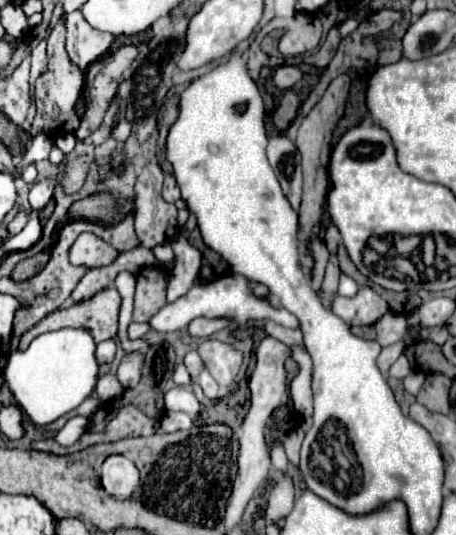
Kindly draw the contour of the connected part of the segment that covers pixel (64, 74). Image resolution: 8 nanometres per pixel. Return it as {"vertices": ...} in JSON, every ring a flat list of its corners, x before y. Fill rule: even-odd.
{"vertices":[[60,21,48,37,48,71,36,81,38,113,30,127,32,139,38,133,42,133,42,131,46,133,50,129,54,129,54,135,64,133,64,129,76,131,76,127,80,125,80,119,76,117,74,105,82,93,82,85,84,85,84,73,78,67,72,67,72,63,68,63,68,55,64,51,64,21]]}

